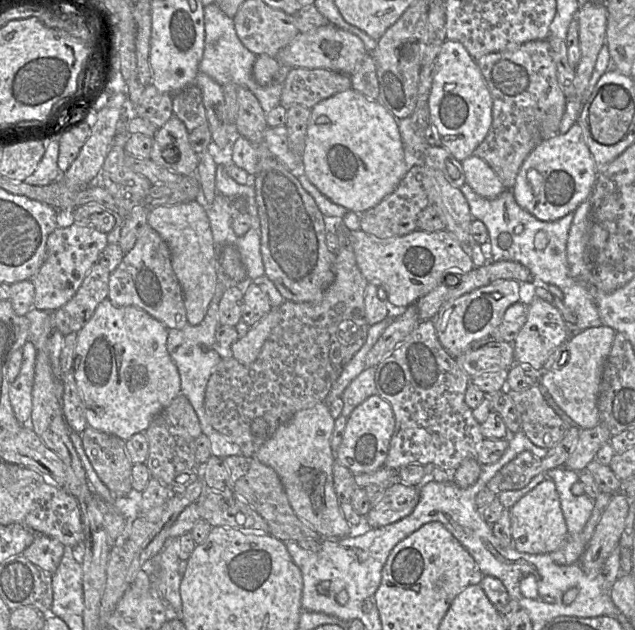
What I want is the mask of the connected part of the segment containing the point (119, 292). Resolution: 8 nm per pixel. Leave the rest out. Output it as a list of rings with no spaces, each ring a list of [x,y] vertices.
[[[146,224],[134,247],[110,273],[107,298],[116,306],[133,306],[146,311],[168,330],[188,324],[182,288],[172,268],[171,252],[160,235]]]

